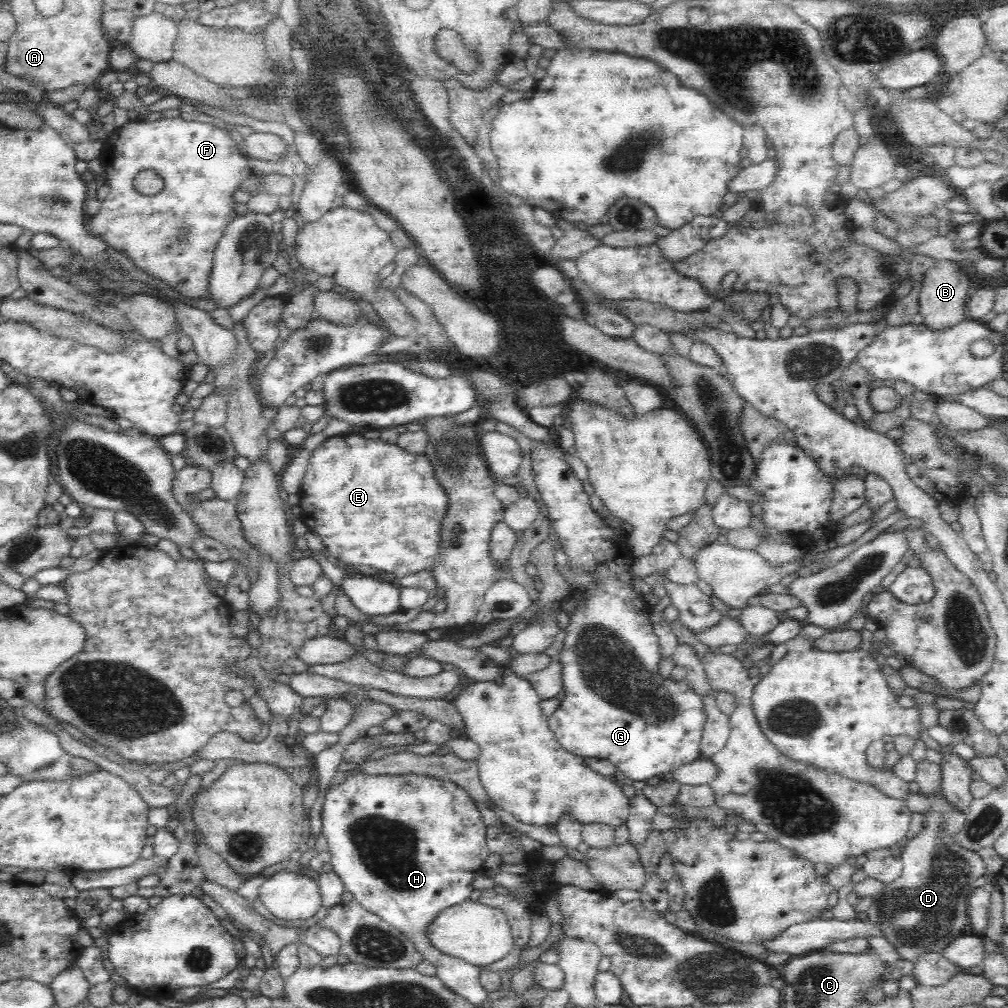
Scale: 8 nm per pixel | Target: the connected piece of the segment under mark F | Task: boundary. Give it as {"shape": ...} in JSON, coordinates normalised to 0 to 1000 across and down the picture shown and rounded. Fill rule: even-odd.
{"shape":[[[182,116],[164,117],[153,120],[141,120],[141,119],[129,119],[122,126],[113,129],[106,141],[102,144],[98,159],[101,161],[102,169],[104,171],[104,179],[107,185],[109,185],[109,190],[106,192],[103,198],[101,198],[101,204],[97,212],[93,213],[91,218],[87,222],[88,230],[101,237],[106,244],[123,252],[127,258],[131,258],[131,262],[135,266],[139,266],[141,270],[145,270],[157,278],[163,280],[165,286],[176,290],[183,296],[206,296],[207,294],[207,278],[211,267],[212,250],[216,238],[224,228],[224,224],[228,222],[228,218],[232,216],[232,197],[230,197],[230,190],[236,188],[236,185],[239,181],[242,181],[246,176],[251,173],[251,169],[246,164],[246,156],[239,150],[238,143],[230,139],[224,130],[227,128],[220,128],[212,125],[210,122],[198,121],[194,119],[185,119]],[[142,169],[153,169],[157,172],[157,175],[161,177],[162,186],[157,192],[153,194],[143,194],[139,192],[134,187],[131,181],[137,171]]]}

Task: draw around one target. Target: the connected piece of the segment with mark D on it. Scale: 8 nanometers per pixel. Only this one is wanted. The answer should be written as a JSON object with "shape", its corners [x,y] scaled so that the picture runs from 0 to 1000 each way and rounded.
{"shape":[[[934,784],[927,788],[917,789],[921,791],[922,804],[913,807],[917,809],[915,823],[910,829],[898,835],[899,839],[893,852],[894,869],[884,877],[877,879],[877,882],[868,888],[867,895],[860,903],[860,911],[874,919],[874,929],[885,937],[893,951],[899,951],[904,955],[919,944],[935,945],[946,931],[950,931],[955,923],[961,921],[959,894],[966,886],[966,874],[978,867],[977,856],[970,845],[952,840],[952,837],[948,836],[948,828],[958,817],[958,807],[948,802]]]}

